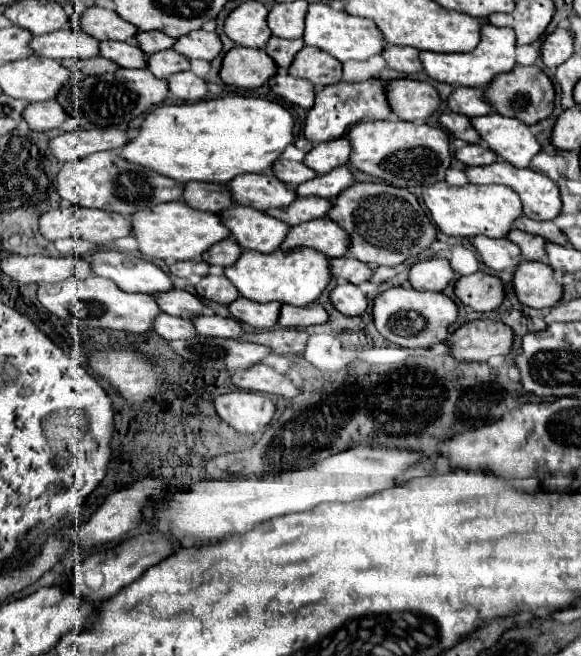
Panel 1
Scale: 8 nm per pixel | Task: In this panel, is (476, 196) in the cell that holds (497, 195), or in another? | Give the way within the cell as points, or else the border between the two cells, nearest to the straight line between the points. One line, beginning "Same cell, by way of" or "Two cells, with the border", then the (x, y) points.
Same cell, by way of (486, 199)

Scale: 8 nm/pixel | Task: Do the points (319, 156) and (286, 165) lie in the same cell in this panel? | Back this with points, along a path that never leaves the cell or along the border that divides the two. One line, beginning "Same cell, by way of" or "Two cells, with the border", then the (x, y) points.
Two cells, with the border (307, 153), (303, 162), (318, 173), (318, 175)

